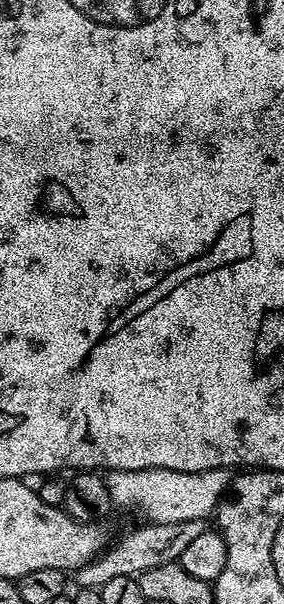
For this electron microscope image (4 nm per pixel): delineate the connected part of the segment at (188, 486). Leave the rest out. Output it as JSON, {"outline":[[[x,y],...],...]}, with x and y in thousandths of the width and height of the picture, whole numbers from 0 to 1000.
{"outline":[[[577,775],[525,778],[440,778],[377,781],[370,793],[384,825],[408,843],[479,848],[507,863],[535,868],[595,864],[680,864],[729,861],[739,848],[768,843],[778,829],[803,820],[817,783],[792,775],[754,775],[718,781],[627,781]]]}

